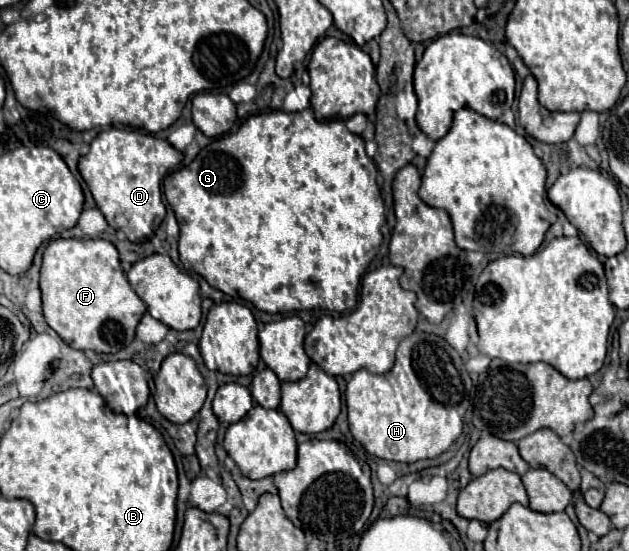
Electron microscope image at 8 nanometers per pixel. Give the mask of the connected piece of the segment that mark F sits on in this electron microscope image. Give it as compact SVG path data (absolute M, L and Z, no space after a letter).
M53 239L41 265L43 315L47 325L73 349L117 353L135 339L145 303L131 289L115 245L107 239Z

